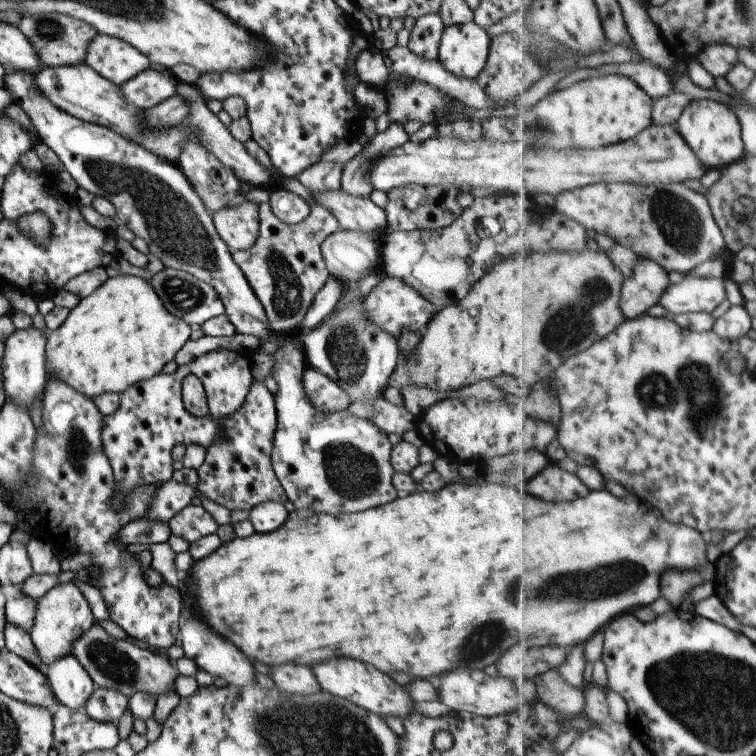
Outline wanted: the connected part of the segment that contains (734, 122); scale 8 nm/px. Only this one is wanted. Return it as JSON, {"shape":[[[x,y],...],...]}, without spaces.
{"shape":[[[710,98],[693,100],[684,111],[677,126],[682,136],[686,138],[686,142],[694,148],[694,152],[702,156],[702,160],[706,160],[706,164],[710,164],[712,169],[722,171],[724,167],[737,163],[747,155],[742,140],[740,118],[736,116],[728,101],[723,103]]]}

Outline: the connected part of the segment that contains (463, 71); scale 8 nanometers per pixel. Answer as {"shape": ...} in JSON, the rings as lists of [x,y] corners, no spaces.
{"shape":[[[474,21],[445,26],[437,59],[450,74],[474,80],[486,66],[491,39]]]}

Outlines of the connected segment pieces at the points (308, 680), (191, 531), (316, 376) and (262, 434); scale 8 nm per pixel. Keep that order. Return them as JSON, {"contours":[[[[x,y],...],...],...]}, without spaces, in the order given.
{"contours":[[[[280,664],[278,668],[270,668],[270,678],[280,691],[300,696],[312,696],[321,691],[321,686],[308,666],[299,664]]],[[[188,505],[182,508],[176,516],[168,520],[171,534],[180,536],[189,543],[198,538],[216,533],[219,525],[216,520],[201,506]]],[[[307,367],[302,374],[302,384],[308,400],[324,414],[342,412],[350,406],[350,396],[346,389],[338,386],[335,379],[330,380],[312,367]]],[[[254,381],[245,403],[231,416],[226,416],[220,424],[222,436],[214,440],[206,449],[204,464],[197,470],[198,482],[196,488],[202,496],[228,508],[230,511],[249,512],[251,508],[269,501],[285,504],[287,496],[282,488],[272,466],[272,447],[274,433],[277,429],[277,410],[275,397],[262,382]]]]}

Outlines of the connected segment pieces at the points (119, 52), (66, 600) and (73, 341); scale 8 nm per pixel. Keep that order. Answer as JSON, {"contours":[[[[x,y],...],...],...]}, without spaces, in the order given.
{"contours":[[[[101,33],[90,42],[85,63],[118,86],[126,84],[140,72],[152,69],[152,62],[137,48]]],[[[72,581],[58,583],[44,596],[40,597],[35,608],[34,624],[28,632],[32,644],[36,646],[38,656],[42,660],[40,670],[46,673],[48,666],[54,664],[54,660],[72,655],[74,642],[80,636],[84,636],[84,632],[88,632],[92,628],[95,619],[84,594],[78,590],[76,584],[72,584]]],[[[132,275],[108,277],[108,280],[98,287],[90,296],[80,299],[78,306],[70,309],[68,318],[56,330],[48,331],[46,340],[46,384],[50,378],[58,378],[66,382],[70,388],[80,392],[82,396],[96,399],[104,392],[122,394],[134,384],[142,380],[150,380],[162,372],[168,362],[190,339],[190,325],[184,320],[172,316],[156,290],[148,280]]]]}

